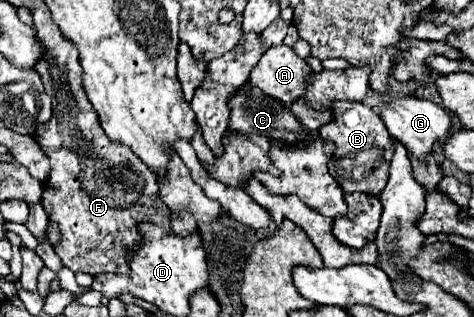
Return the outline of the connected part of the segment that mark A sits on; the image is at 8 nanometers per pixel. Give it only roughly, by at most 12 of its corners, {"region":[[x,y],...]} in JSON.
{"region":[[269,47],[249,83],[291,105],[305,89],[305,59]]}

